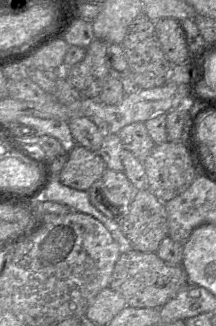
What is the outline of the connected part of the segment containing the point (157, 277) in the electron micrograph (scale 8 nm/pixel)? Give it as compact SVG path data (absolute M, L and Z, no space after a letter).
M132 249L120 254L112 272L109 288L122 295L129 307L159 309L187 284L187 275L181 265L169 265L156 253Z

